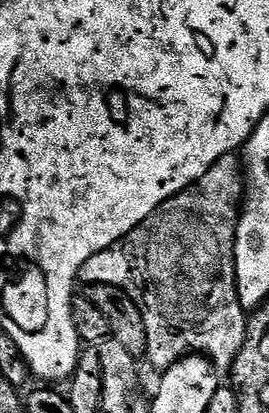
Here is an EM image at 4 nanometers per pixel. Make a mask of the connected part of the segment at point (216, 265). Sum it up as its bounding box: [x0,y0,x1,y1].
[81,154,249,370]

